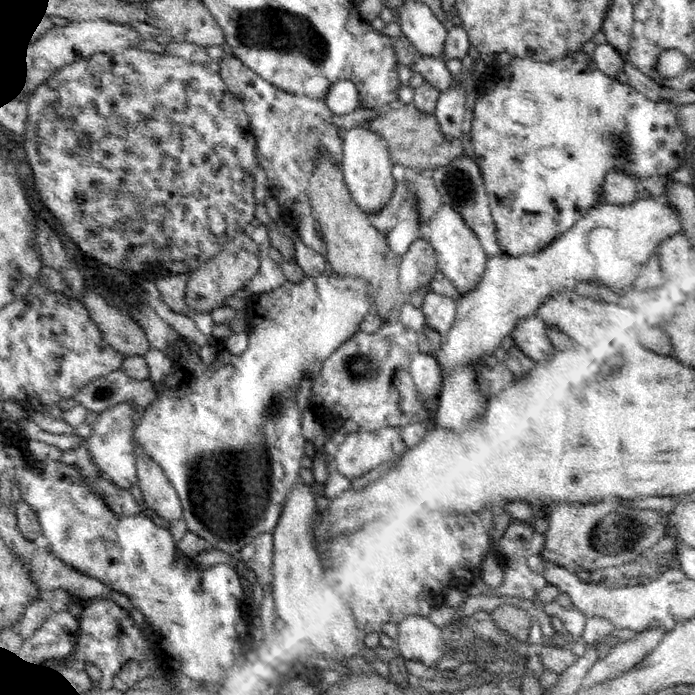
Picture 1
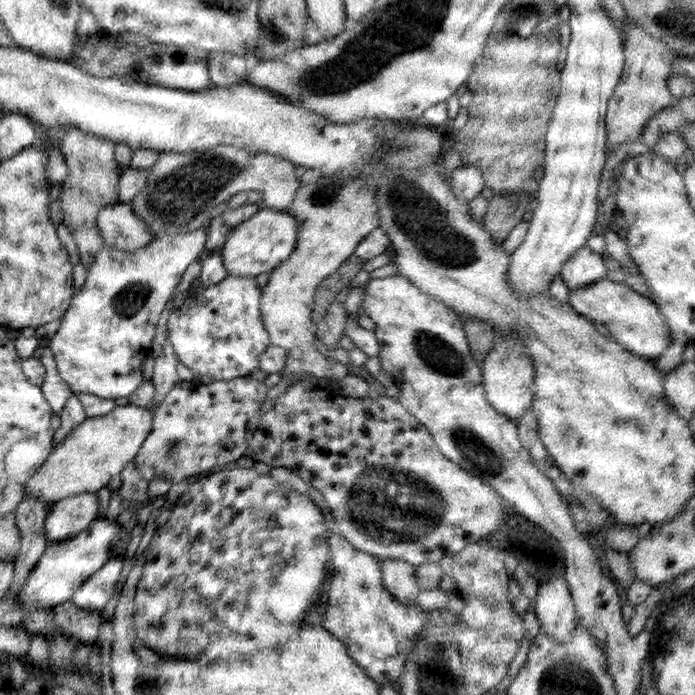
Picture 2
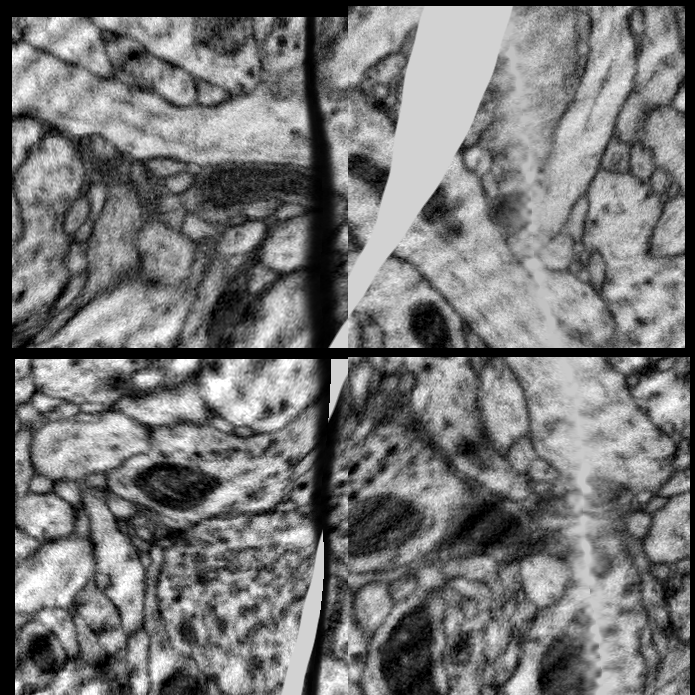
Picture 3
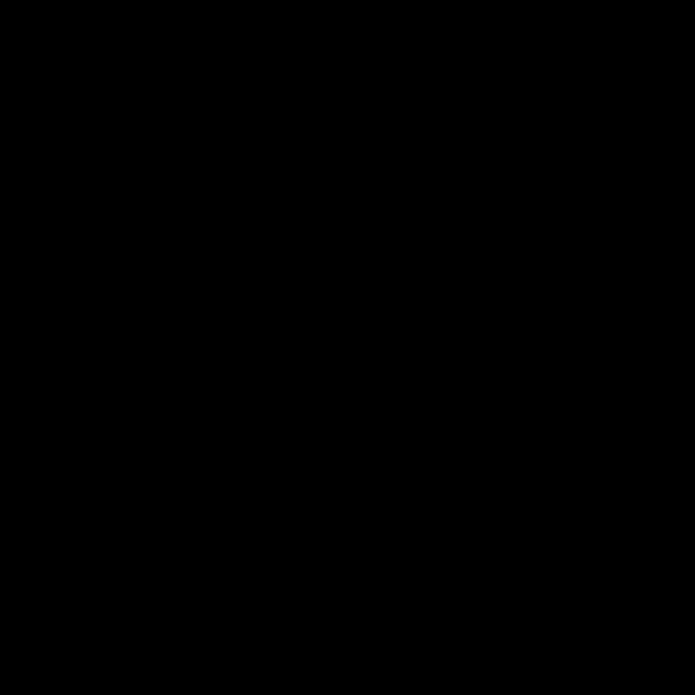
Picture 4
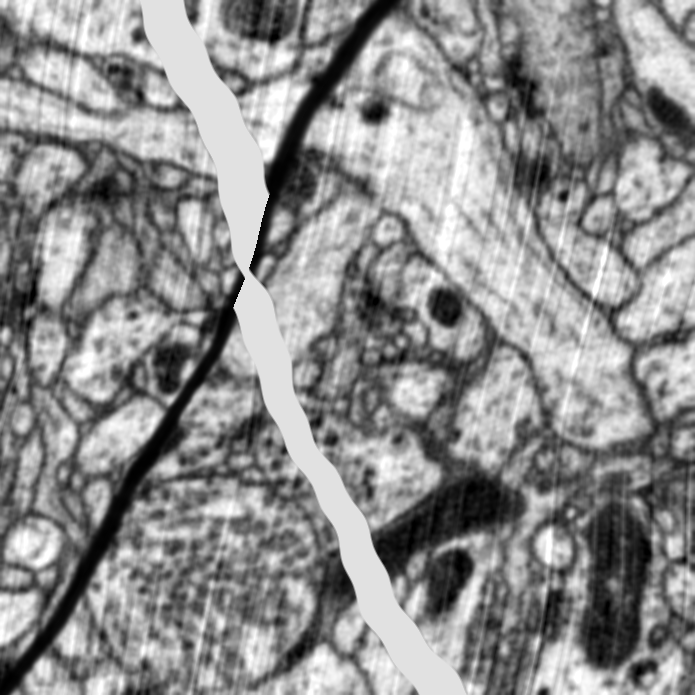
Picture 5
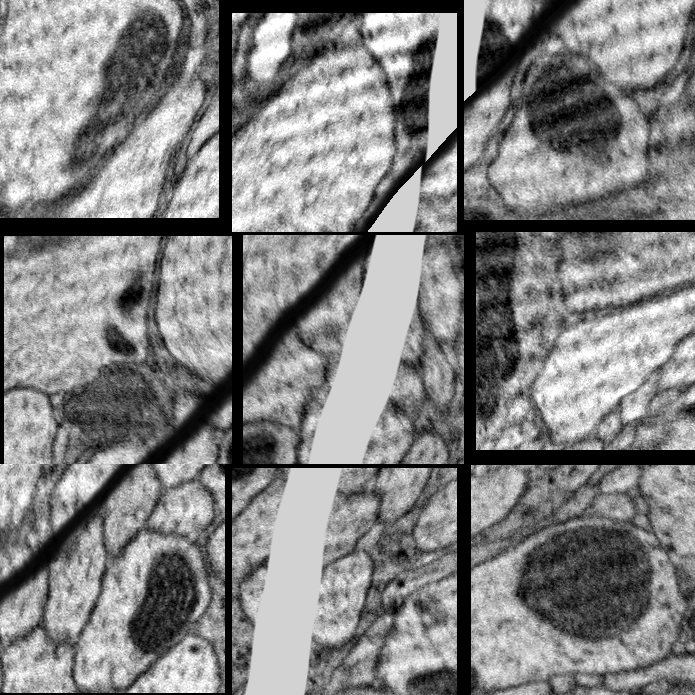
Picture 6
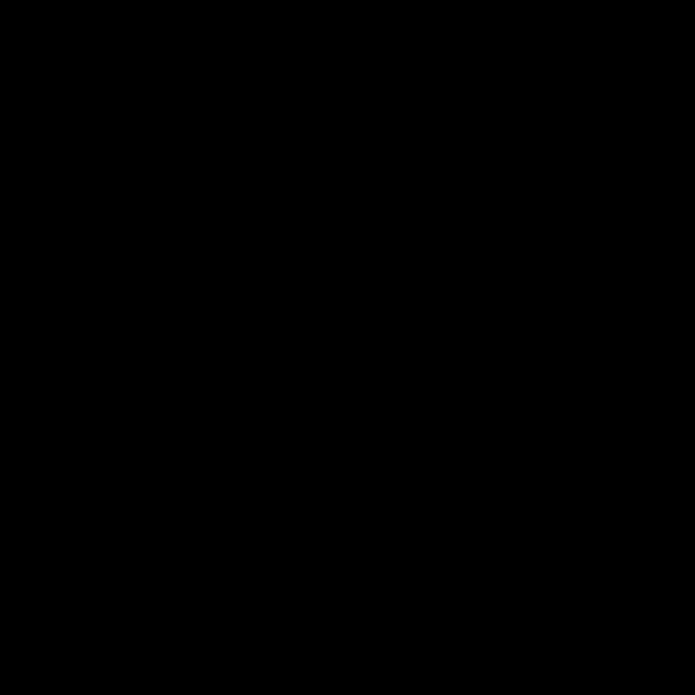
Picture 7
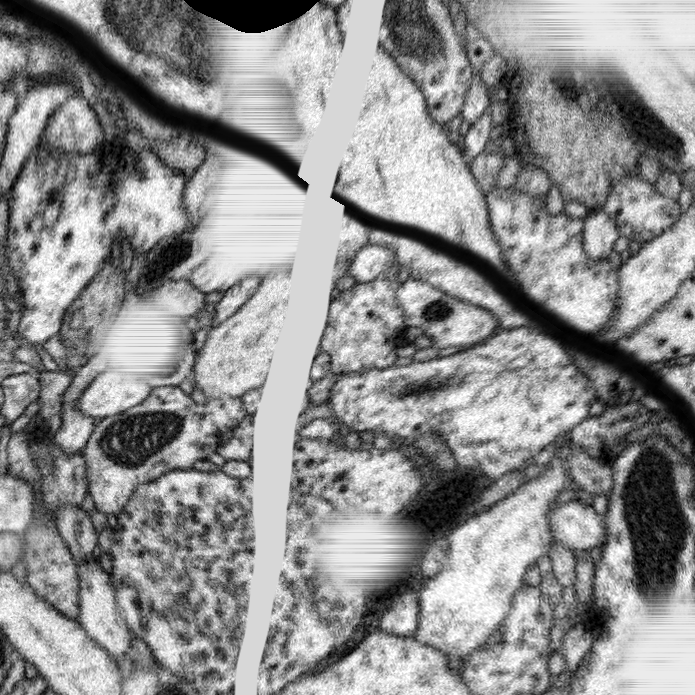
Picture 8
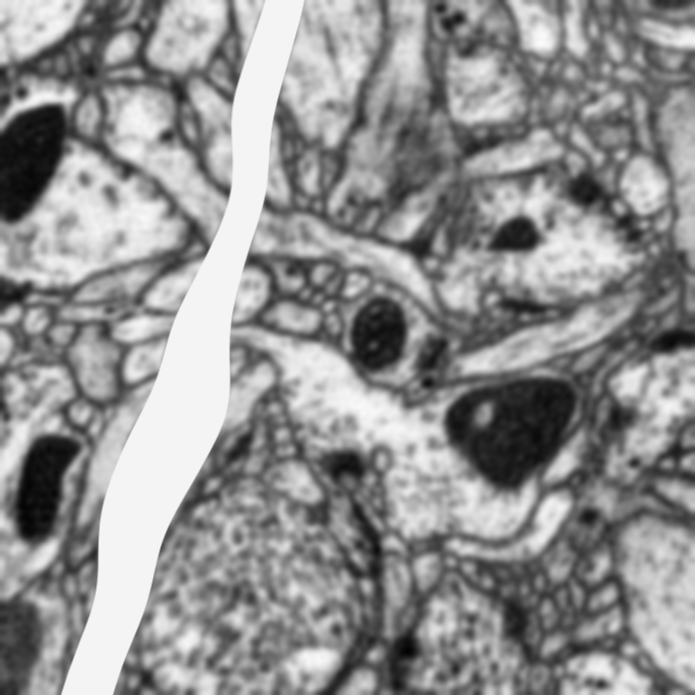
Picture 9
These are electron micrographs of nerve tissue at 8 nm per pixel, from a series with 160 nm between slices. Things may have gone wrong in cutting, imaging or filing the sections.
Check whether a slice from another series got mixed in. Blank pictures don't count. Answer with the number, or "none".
6

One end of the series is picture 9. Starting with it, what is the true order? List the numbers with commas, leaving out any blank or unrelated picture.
9, 1, 8, 5, 3, 2

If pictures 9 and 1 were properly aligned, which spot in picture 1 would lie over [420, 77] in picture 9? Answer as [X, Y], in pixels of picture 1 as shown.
[600, 492]

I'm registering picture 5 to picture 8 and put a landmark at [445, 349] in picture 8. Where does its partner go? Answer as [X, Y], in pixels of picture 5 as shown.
[446, 341]

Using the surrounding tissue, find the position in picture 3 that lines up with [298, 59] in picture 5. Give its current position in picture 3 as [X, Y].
[253, 82]

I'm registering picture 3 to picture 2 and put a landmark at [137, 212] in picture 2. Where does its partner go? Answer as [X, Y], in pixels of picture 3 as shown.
[160, 214]

